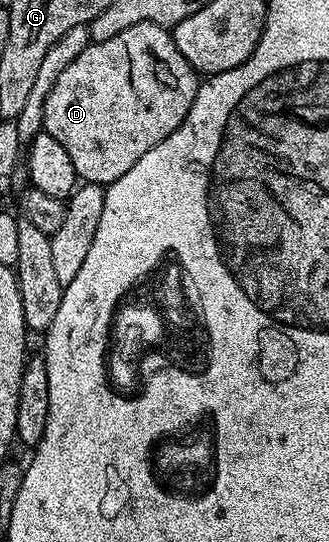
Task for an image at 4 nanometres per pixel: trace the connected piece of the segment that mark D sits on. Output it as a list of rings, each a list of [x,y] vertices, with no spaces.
[[[136,23],[136,27],[128,27],[128,31],[120,31],[120,35],[114,36],[113,39],[91,43],[87,49],[80,51],[80,55],[76,55],[76,60],[66,70],[60,71],[60,79],[56,79],[56,87],[48,91],[48,99],[44,103],[42,127],[44,132],[52,135],[52,139],[60,142],[60,147],[64,147],[64,151],[68,151],[68,159],[72,159],[72,167],[78,172],[83,182],[105,187],[111,185],[116,179],[120,179],[120,175],[124,175],[124,171],[128,171],[128,167],[132,167],[132,163],[136,163],[140,155],[152,151],[156,143],[160,143],[168,135],[172,135],[172,131],[180,127],[180,123],[186,118],[196,99],[199,84],[199,74],[190,66],[188,59],[180,55],[180,47],[176,47],[169,28],[152,23]]]

